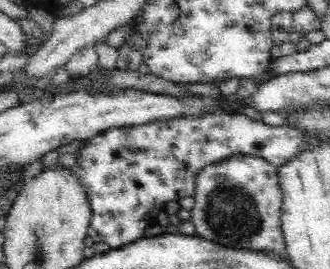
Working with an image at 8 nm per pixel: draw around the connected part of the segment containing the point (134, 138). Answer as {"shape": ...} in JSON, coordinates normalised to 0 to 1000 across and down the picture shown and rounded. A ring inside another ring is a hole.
{"shape":[[[652,409],[603,435],[512,435],[427,465],[348,468],[273,509],[227,561],[230,617],[212,625],[218,654],[255,703],[279,803],[264,855],[285,903],[324,903],[333,926],[361,926],[433,888],[439,859],[476,829],[476,796],[500,788],[500,755],[588,732],[603,639],[633,613],[661,610],[703,580],[767,580],[848,617],[888,584],[915,535],[915,506],[876,468],[821,468],[767,450],[733,416]]]}

